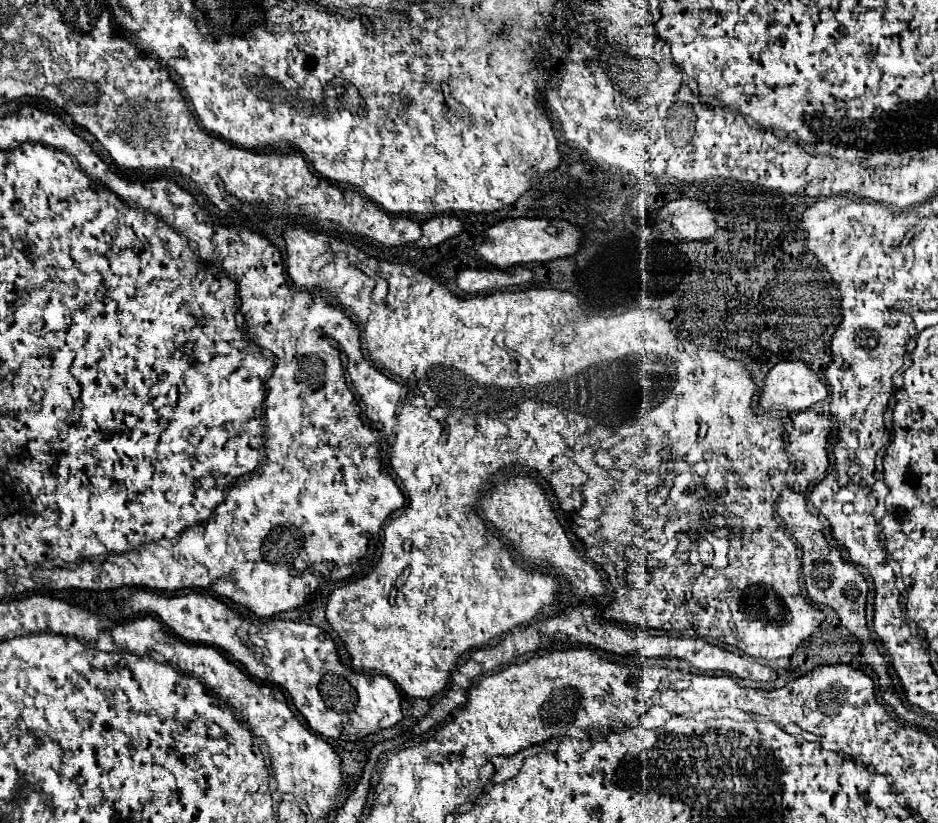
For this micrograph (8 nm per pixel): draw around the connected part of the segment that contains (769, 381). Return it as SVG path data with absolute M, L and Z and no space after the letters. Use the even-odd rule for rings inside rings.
M781 361L763 379L763 387L759 393L759 409L761 411L805 411L817 401L827 397L827 387L817 379L815 373L803 361Z

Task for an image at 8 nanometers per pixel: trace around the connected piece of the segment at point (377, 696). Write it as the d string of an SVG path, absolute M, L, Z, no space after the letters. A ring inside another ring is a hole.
M137 591L123 603L121 613L157 615L181 639L215 645L227 651L235 661L245 665L251 677L287 689L293 705L301 711L309 727L323 737L357 741L369 733L395 725L403 717L397 687L387 677L367 677L345 667L339 659L333 637L315 625L281 619L259 619L253 615L243 617L223 601L203 593L165 597L161 593ZM295 695L305 695L305 699L295 699Z

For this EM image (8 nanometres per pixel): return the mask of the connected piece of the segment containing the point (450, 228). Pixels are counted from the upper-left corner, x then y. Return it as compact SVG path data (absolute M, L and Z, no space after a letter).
M441 215L425 221L421 229L423 229L423 235L417 243L413 243L413 247L435 247L445 239L459 235L463 231L463 221L451 215Z

